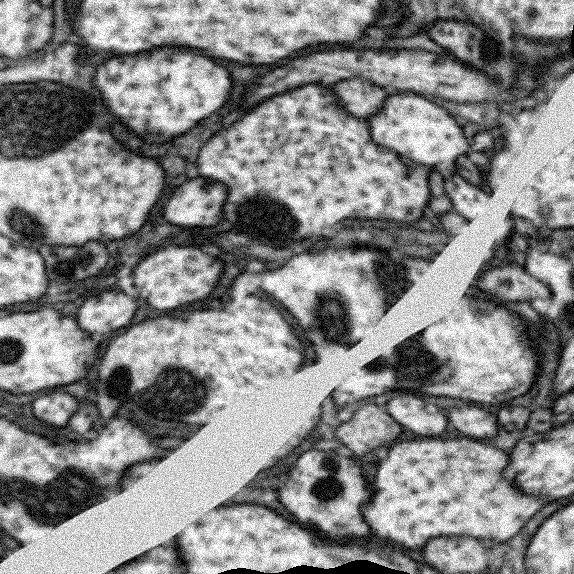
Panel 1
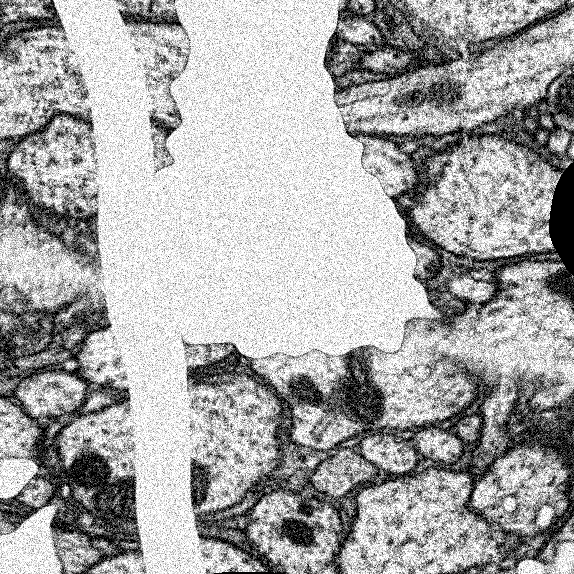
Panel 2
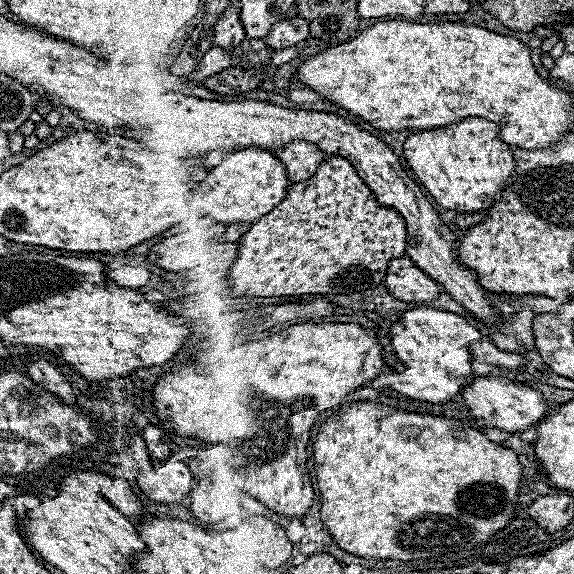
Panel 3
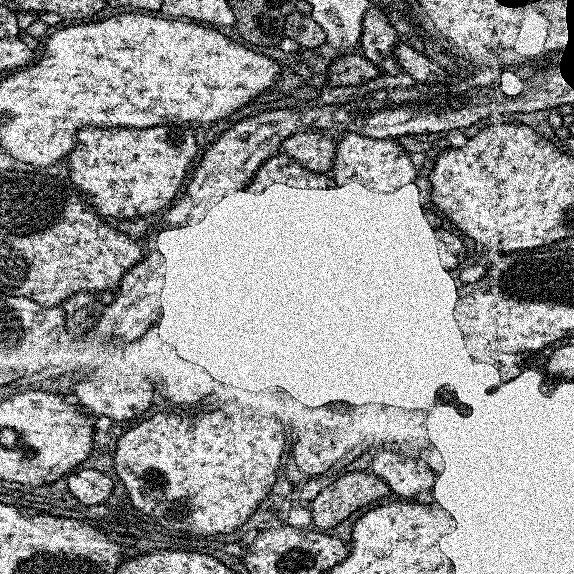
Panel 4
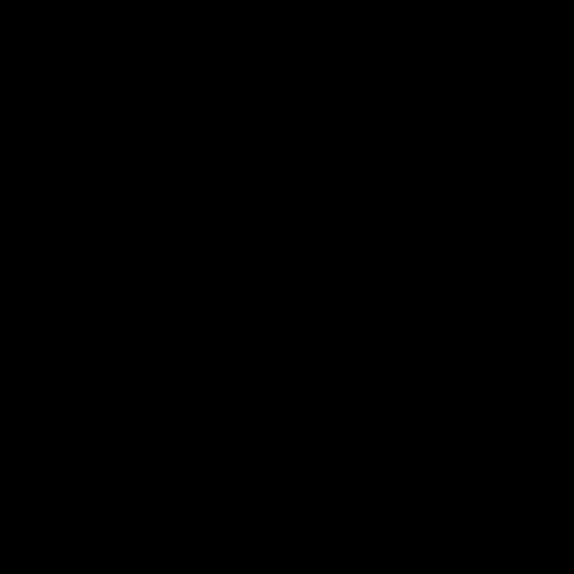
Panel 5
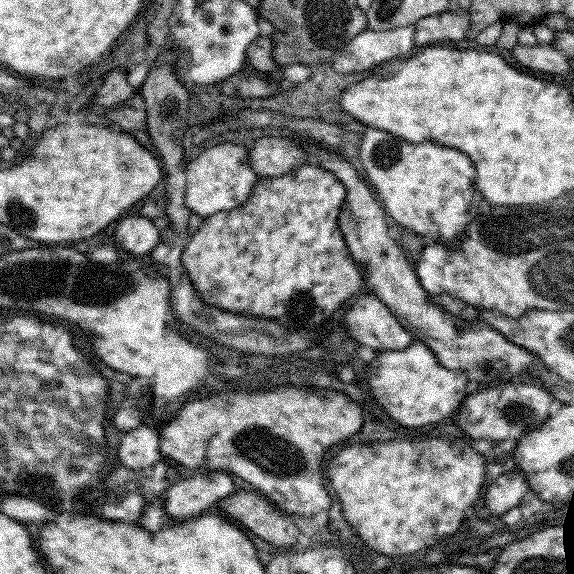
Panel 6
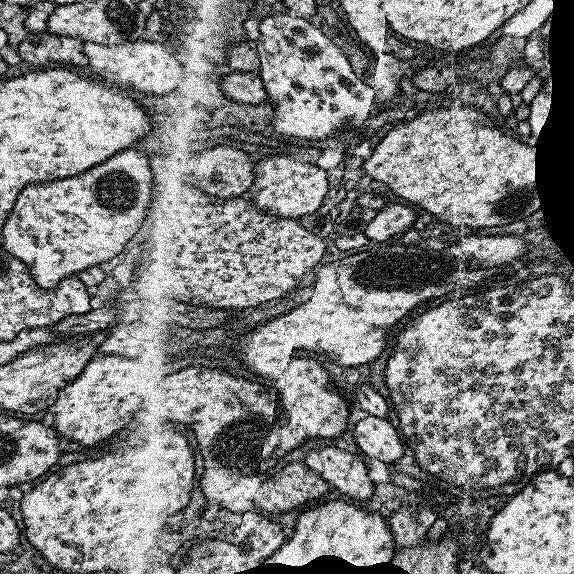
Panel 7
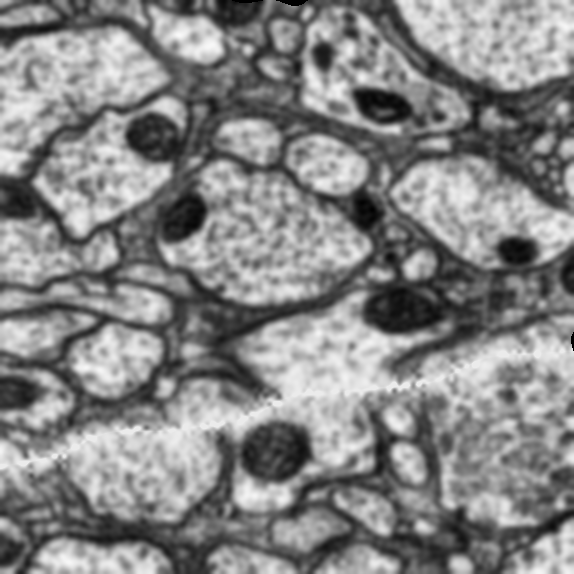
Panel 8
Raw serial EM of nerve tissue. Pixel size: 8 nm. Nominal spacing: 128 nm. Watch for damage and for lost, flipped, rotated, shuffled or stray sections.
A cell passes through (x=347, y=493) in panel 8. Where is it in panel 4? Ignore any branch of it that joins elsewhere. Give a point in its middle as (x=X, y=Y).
(x=406, y=478)

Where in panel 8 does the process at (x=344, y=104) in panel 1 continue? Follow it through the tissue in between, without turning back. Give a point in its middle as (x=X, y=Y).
(x=259, y=142)

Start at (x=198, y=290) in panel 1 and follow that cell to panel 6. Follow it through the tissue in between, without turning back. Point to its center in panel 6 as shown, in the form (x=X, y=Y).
(x=409, y=385)

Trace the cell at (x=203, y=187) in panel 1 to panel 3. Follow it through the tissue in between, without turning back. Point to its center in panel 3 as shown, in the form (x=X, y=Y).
(x=406, y=281)

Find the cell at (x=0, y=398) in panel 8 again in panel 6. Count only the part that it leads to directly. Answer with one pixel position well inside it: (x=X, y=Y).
(x=508, y=412)

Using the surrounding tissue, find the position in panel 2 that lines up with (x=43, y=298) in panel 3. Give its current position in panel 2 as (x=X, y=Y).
(x=545, y=303)

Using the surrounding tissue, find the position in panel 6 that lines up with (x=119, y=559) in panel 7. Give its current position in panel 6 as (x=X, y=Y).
(x=409, y=543)

